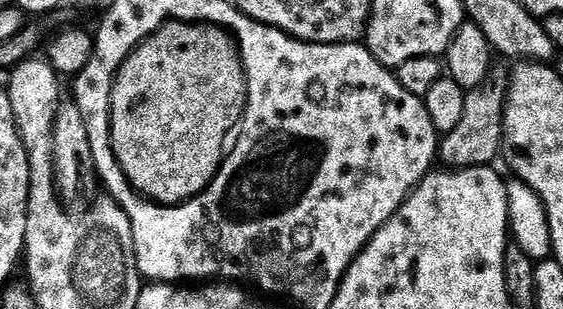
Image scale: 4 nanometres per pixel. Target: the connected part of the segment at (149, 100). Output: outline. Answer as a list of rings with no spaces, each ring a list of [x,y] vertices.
[[[166,20],[121,63],[113,83],[107,140],[110,145],[113,143],[113,156],[122,168],[118,169],[142,197],[158,206],[176,206],[192,200],[221,171],[227,141],[240,125],[246,102],[245,68],[232,35],[215,24]]]

